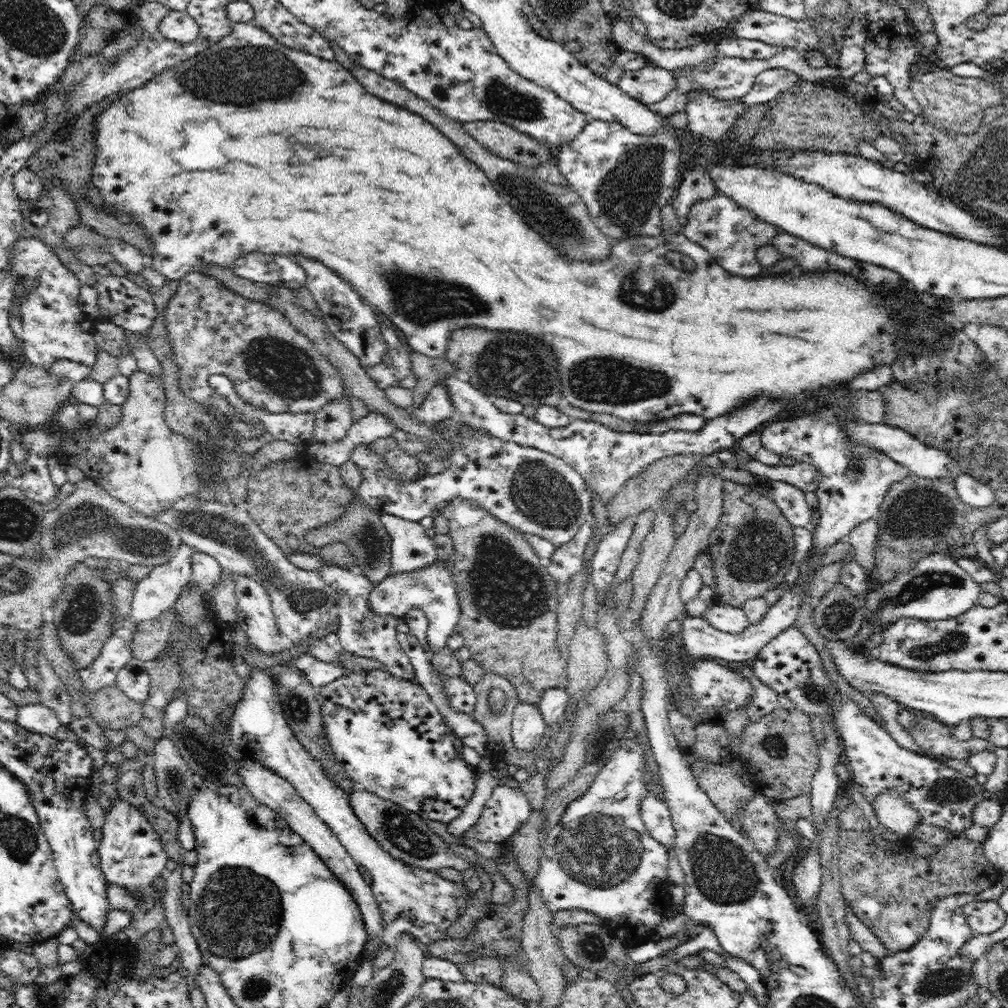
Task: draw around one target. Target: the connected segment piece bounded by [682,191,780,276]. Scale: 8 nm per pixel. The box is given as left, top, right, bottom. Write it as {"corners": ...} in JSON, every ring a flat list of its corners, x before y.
{"corners":[[720,191,712,198,696,201,689,208,686,224,682,228,682,234,708,250,724,270,740,276,756,276,762,272,756,252,761,246,772,244,779,231,776,225,761,221,752,210,738,205]]}

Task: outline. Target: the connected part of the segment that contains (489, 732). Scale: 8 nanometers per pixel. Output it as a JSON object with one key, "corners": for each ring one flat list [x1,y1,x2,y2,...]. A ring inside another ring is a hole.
{"corners":[[485,673,482,680,478,684,473,685,474,692,476,693,476,704,472,712,472,717,476,719,478,724,484,727,486,733,486,750,487,756,485,758,486,765,491,768,495,768,499,760,503,760,507,765,516,765,518,767,528,768,535,762,536,750,530,750,530,752,524,752,515,747,511,737,511,722,513,721,514,707,519,703,517,690,512,686,512,683,503,676,494,673],[492,688,499,688,507,694,507,704,499,712,496,713,490,703,488,703,488,694]]}

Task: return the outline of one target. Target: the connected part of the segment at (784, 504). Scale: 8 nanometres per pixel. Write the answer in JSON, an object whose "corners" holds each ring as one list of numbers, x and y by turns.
{"corners":[[768,481,769,496,776,501,778,508,784,513,790,525,794,529,810,524,810,506,805,499,805,492,797,486,784,481]]}

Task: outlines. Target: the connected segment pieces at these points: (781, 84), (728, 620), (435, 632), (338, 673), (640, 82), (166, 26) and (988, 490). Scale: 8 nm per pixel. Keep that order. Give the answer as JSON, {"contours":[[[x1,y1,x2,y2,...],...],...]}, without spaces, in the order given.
{"contours":[[[772,68,764,70,755,78,750,92,740,99,740,103,746,105,746,107,769,103,776,100,780,93,790,89,796,83,806,85,807,81,788,69]],[[715,602,701,616,710,626,722,632,739,633,749,625,744,609,728,604]],[[440,560,416,570,390,574,369,592,368,607,378,615,394,615,396,618,405,615,412,608,419,608,427,615,429,622,428,630,431,635,431,643,427,646,429,657,447,645,448,638,458,624,461,611,451,569]],[[309,652,302,653,286,663,303,672,306,680,317,689,350,672,342,664,338,666,335,662,322,662]],[[646,64,636,71,624,71,617,87,648,106,661,102,676,88,676,75,656,64]],[[170,10,159,24,159,31,168,40,175,40,180,44,190,44,198,38,198,23,187,13,186,10]],[[960,472,954,479,957,496,971,507,984,508,994,502,994,489,972,474]]]}

